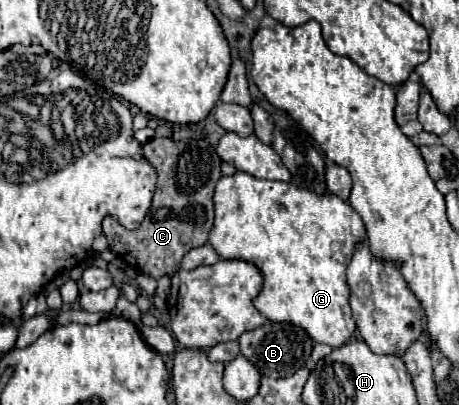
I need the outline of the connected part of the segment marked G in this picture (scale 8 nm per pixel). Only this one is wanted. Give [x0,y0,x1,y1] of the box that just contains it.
[208,171,366,347]

